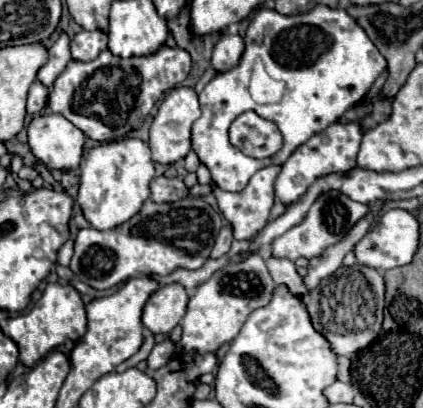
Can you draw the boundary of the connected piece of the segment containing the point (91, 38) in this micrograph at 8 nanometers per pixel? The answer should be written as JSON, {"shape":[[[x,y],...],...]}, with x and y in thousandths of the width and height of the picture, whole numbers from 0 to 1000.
{"shape":[[[191,76],[168,96],[168,130],[177,150],[220,150],[248,120],[253,81],[243,76]]]}

